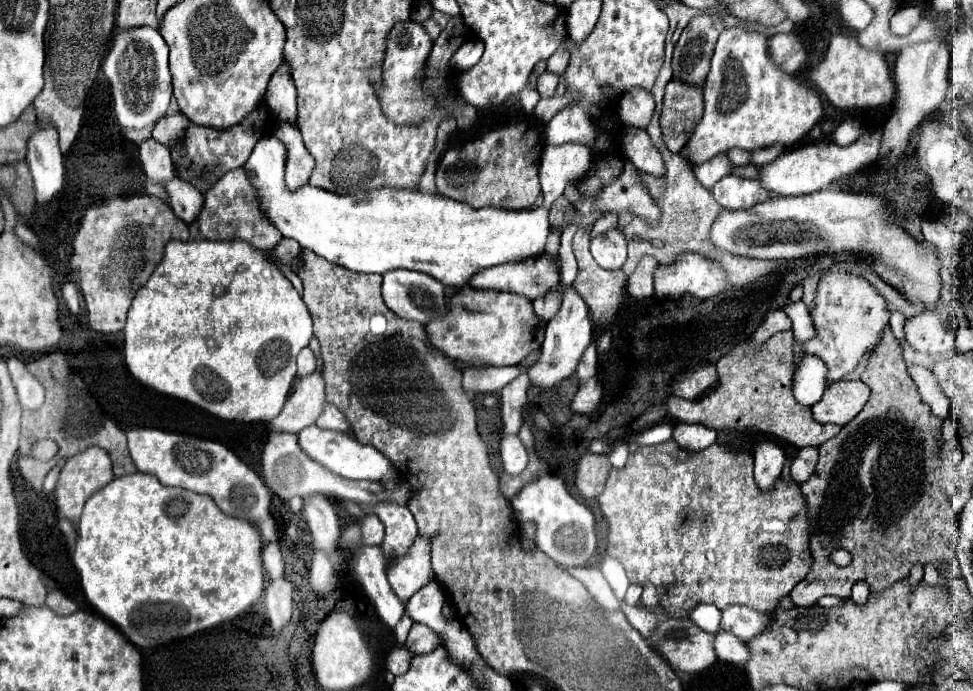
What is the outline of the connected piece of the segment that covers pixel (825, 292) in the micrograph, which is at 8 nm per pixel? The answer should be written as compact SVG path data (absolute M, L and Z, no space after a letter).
M834 272L820 280L814 304L816 306L810 314L818 334L804 346L794 342L794 358L798 358L800 352L820 356L828 364L828 384L838 382L842 376L850 374L858 360L878 344L882 328L888 324L890 312L886 310L884 298L876 294L876 290L864 278L848 276L844 272Z

